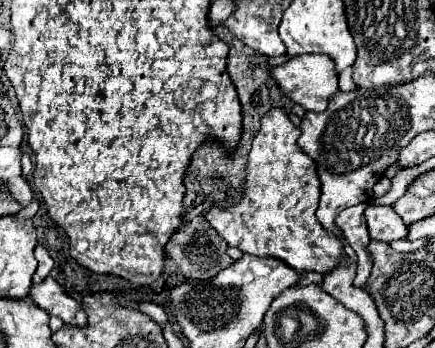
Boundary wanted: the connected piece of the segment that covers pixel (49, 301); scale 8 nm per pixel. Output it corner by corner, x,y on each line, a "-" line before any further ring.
49,276
41,284
33,284
29,292
39,308
43,308
49,316
59,316
69,326
87,326
83,306
73,300
65,290

